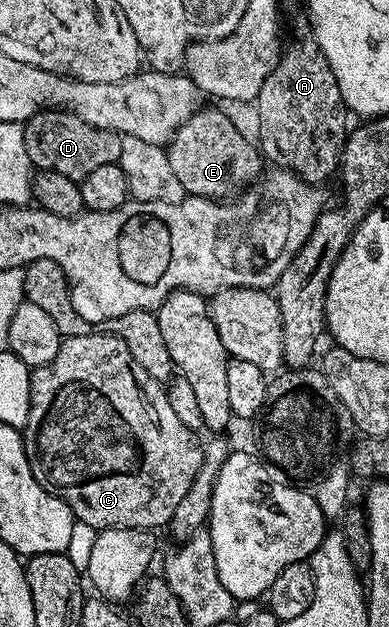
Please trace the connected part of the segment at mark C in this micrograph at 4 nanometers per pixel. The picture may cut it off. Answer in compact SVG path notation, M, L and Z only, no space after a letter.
M93 332L86 336L74 336L73 338L64 338L58 348L58 356L50 360L50 364L42 364L32 370L32 379L30 380L30 416L28 423L24 425L22 437L24 439L24 451L30 464L30 472L34 472L34 480L46 488L54 496L58 496L66 502L72 509L73 515L77 522L90 524L96 531L102 530L147 530L155 531L155 526L167 527L174 516L174 510L182 501L182 496L189 492L191 484L194 482L198 470L202 467L204 447L198 437L197 431L186 428L182 420L178 420L174 408L170 408L168 391L161 383L156 382L130 356L130 348L118 337L111 332Z

